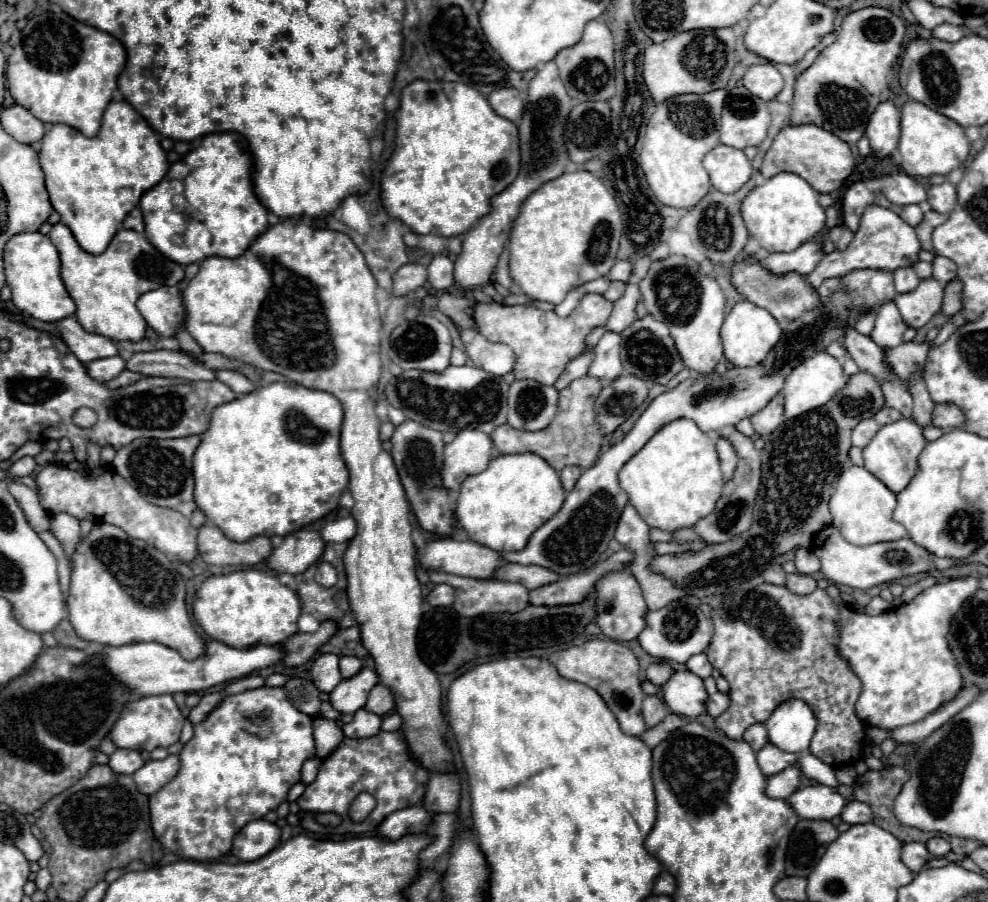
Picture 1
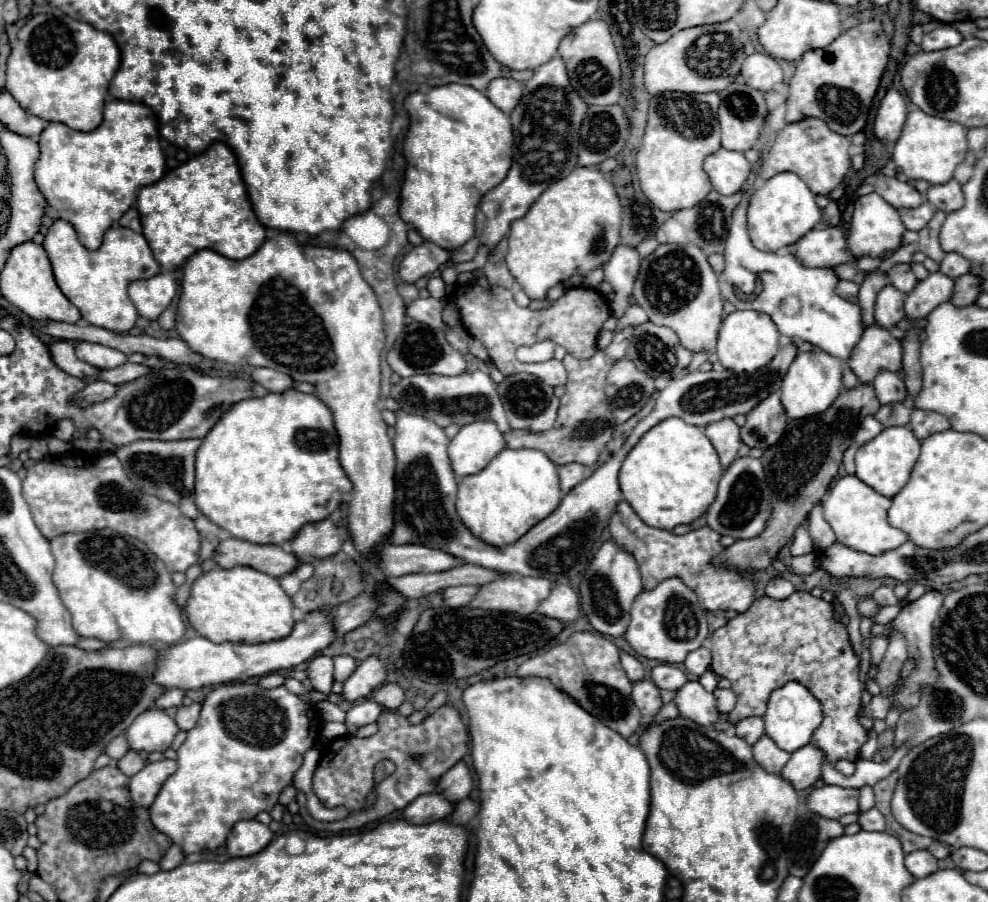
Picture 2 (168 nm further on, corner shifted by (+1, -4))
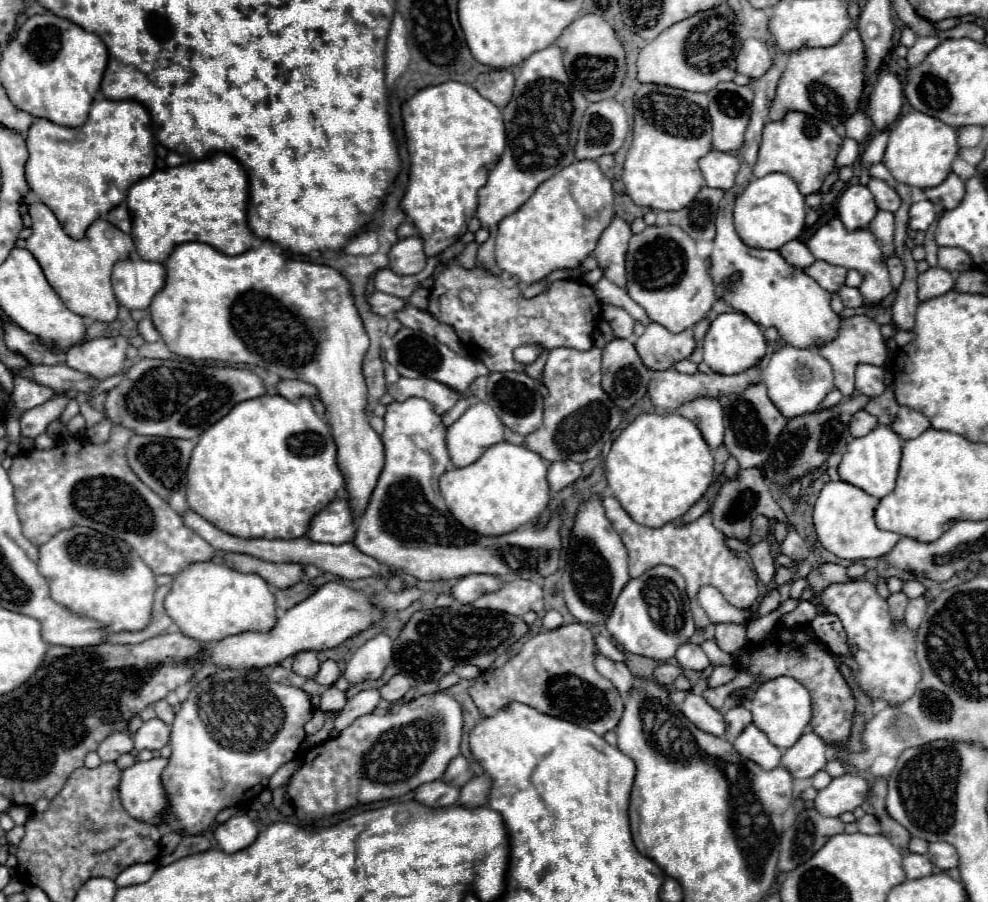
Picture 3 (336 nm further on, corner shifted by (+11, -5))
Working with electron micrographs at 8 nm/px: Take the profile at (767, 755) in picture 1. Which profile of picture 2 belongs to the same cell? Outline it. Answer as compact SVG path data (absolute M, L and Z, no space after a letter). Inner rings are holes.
M763 736L755 746L753 746L753 758L755 762L759 762L759 766L763 766L763 770L767 770L769 774L779 774L783 770L783 766L787 764L787 760L791 758L789 752L781 750L769 736Z

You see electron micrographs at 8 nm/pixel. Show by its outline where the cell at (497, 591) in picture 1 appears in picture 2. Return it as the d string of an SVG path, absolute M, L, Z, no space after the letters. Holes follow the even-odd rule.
M505 576L491 584L479 588L479 594L469 602L471 608L531 614L537 604L545 600L551 592L547 578L523 578L523 576Z

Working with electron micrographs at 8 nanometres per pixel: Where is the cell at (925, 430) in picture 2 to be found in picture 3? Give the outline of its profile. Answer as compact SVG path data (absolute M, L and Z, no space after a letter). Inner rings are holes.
M899 407L897 417L891 423L891 429L901 439L915 439L917 435L921 435L929 427L931 427L929 419L911 407Z

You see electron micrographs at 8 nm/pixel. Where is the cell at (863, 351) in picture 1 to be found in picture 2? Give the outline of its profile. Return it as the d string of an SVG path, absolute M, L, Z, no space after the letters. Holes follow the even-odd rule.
M747 198L737 206L733 214L733 226L725 242L725 270L719 276L721 294L741 310L751 308L769 314L781 334L811 342L823 352L847 360L847 354L851 354L851 346L855 346L855 342L859 342L859 334L863 334L861 308L835 294L835 284L839 278L831 268L805 268L795 260L791 248L783 248L779 252L757 250L749 240L746 213ZM735 262L741 262L745 270L761 280L753 294L737 294L733 290Z

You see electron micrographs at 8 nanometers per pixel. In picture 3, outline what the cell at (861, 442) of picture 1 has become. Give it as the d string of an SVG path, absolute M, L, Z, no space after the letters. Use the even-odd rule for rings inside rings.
M857 411L857 415L853 415L853 419L851 419L851 435L853 437L863 437L863 435L867 435L871 429L875 429L879 423L877 423L877 419L873 417L873 415L869 415L867 411Z

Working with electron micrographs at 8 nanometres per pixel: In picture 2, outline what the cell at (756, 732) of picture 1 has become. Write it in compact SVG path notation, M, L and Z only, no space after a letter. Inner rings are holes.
M745 718L745 720L741 720L737 726L735 726L735 730L737 730L737 736L739 738L743 738L747 744L755 744L763 734L765 734L765 730L763 730L763 718Z

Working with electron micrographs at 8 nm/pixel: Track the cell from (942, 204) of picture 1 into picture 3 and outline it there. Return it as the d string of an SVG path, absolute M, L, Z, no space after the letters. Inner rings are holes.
M949 173L949 177L941 185L925 189L925 195L937 207L941 207L941 209L953 209L965 197L965 181L961 177L957 177L955 173Z

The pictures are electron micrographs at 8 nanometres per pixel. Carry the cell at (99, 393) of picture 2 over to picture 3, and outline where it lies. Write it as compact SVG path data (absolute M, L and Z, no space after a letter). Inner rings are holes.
M69 397L51 399L47 403L43 403L43 405L37 405L37 407L29 409L29 411L25 411L21 415L21 419L19 419L19 423L21 423L21 435L23 437L31 437L31 439L41 435L51 421L59 419L59 415L63 413L67 401L69 401Z

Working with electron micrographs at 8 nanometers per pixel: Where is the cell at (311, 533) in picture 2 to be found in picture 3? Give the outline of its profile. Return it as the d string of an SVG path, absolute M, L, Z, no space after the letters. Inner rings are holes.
M335 499L329 503L319 515L313 517L311 529L307 533L309 539L317 543L349 543L355 535L353 509L347 499Z

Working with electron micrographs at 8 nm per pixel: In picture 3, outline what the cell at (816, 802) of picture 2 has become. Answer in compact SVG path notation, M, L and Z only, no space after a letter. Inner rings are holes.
M845 773L835 777L825 789L817 793L815 809L825 817L839 817L845 811L853 811L855 807L863 805L863 801L867 801L869 787L869 781L861 775Z

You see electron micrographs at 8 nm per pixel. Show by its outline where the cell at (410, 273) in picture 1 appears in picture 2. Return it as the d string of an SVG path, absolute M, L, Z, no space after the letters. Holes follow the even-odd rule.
M423 242L415 246L399 264L399 276L405 284L415 284L423 276L431 276L441 264L449 262L450 252L433 242Z

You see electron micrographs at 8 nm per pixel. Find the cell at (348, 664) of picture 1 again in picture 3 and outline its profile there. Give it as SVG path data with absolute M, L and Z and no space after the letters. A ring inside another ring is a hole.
M323 661L321 667L319 667L319 673L313 677L319 685L333 685L337 679L339 679L339 667L335 661Z

